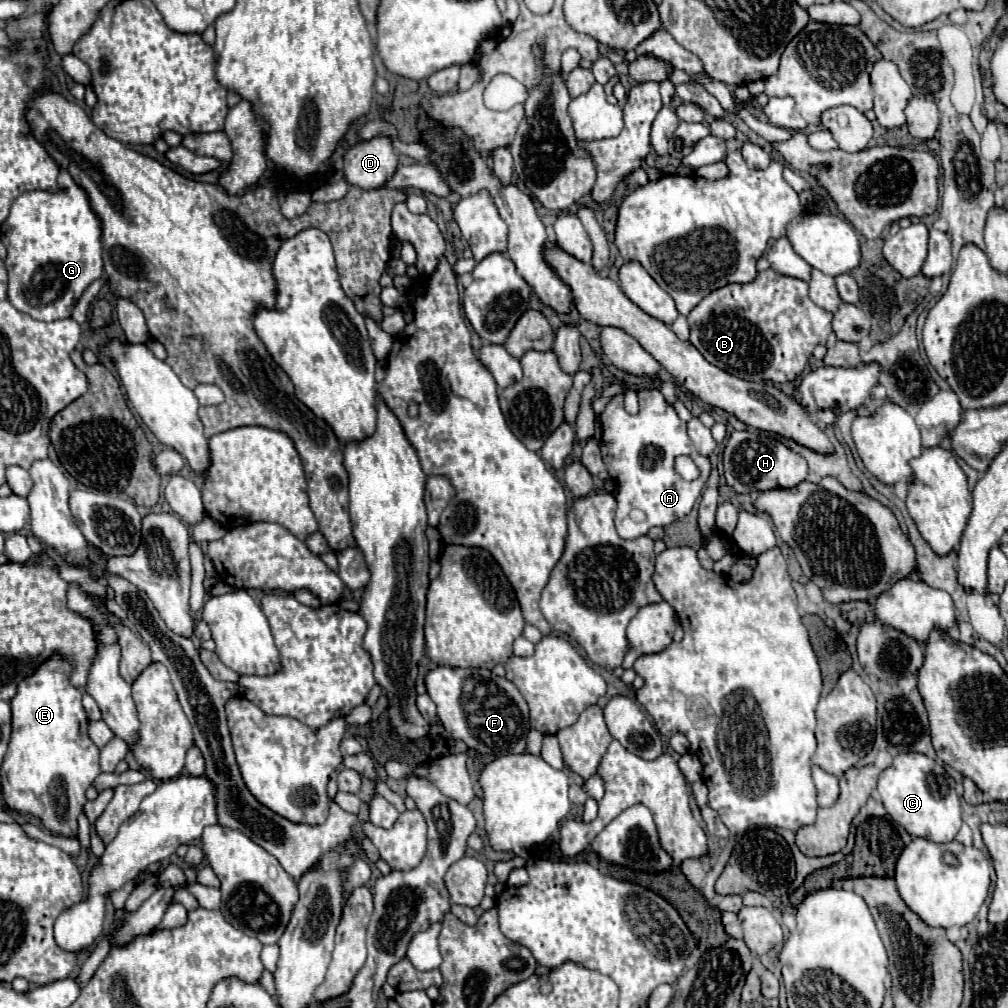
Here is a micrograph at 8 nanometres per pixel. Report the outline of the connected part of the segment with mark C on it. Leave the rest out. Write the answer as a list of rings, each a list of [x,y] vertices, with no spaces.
[[[910,751],[896,755],[892,765],[878,777],[878,793],[888,815],[914,837],[948,843],[956,837],[962,825],[960,797],[956,793],[954,779],[944,771],[944,767],[922,753]]]

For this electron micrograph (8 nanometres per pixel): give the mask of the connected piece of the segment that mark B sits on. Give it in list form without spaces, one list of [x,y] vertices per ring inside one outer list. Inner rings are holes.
[[[766,269],[758,273],[752,283],[730,283],[712,291],[688,313],[688,325],[690,343],[702,353],[708,363],[716,365],[718,369],[744,381],[786,383],[796,379],[804,371],[812,349],[820,343],[826,343],[828,335],[832,333],[832,315],[810,301],[806,281]]]

